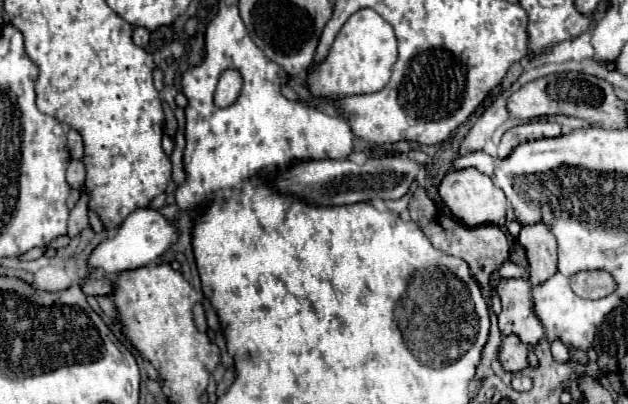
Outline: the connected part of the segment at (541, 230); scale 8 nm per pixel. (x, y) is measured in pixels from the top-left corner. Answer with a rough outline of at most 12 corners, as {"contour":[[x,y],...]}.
{"contour":[[541,221],[523,225],[531,285],[557,271],[557,241]]}

